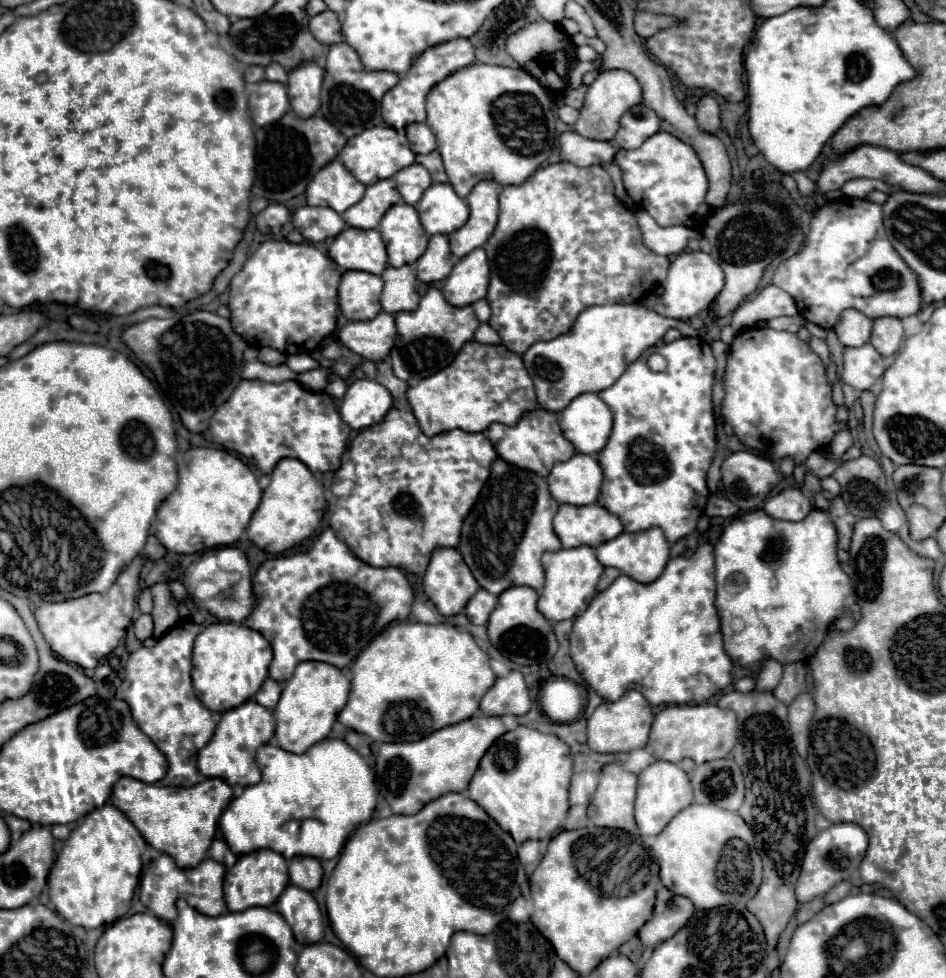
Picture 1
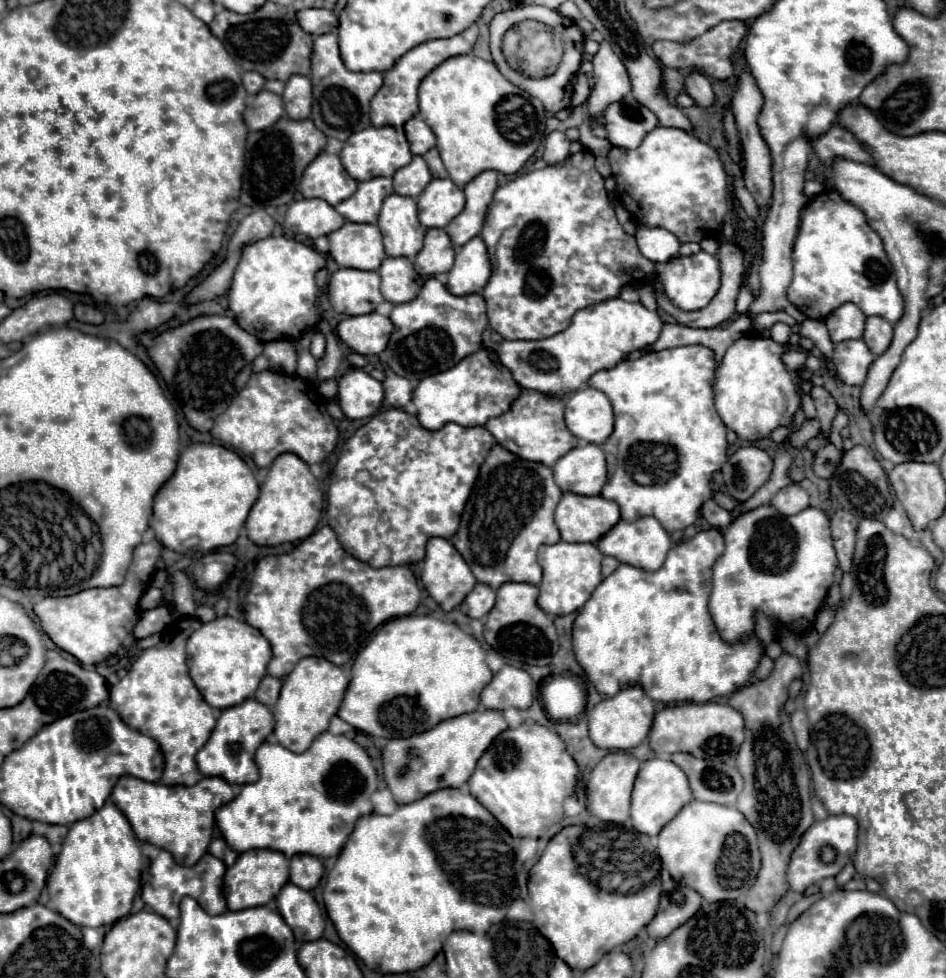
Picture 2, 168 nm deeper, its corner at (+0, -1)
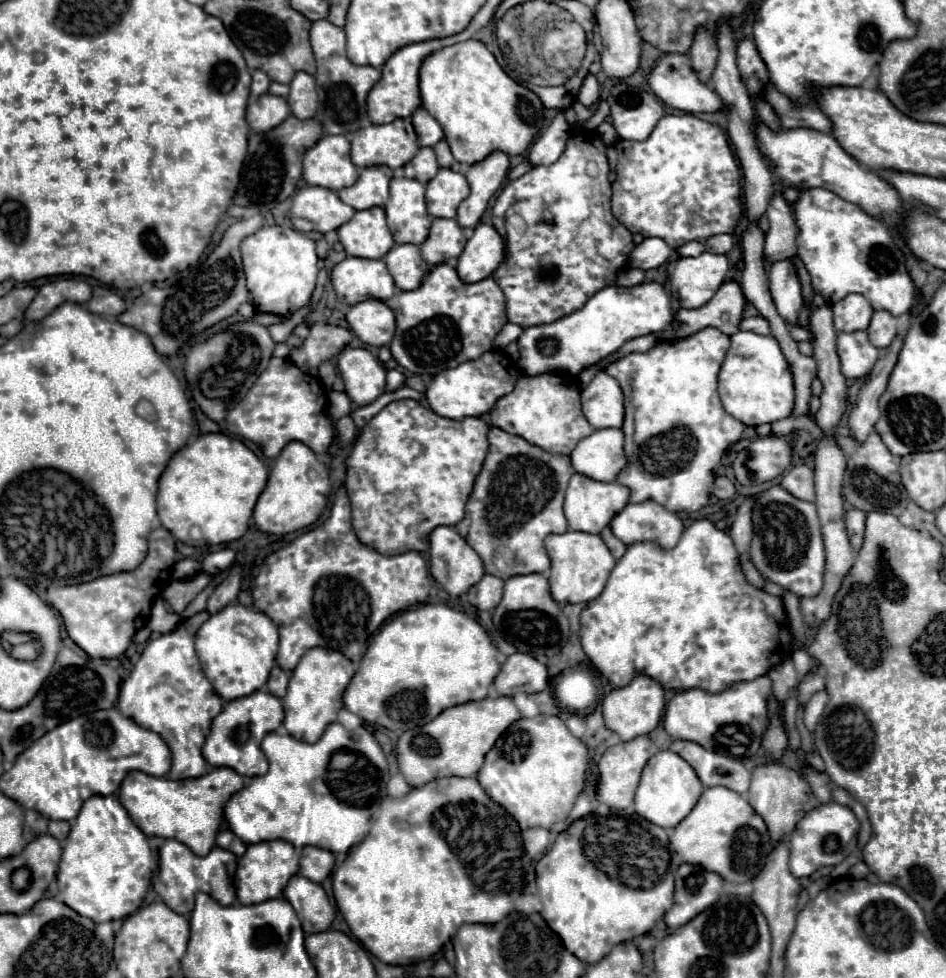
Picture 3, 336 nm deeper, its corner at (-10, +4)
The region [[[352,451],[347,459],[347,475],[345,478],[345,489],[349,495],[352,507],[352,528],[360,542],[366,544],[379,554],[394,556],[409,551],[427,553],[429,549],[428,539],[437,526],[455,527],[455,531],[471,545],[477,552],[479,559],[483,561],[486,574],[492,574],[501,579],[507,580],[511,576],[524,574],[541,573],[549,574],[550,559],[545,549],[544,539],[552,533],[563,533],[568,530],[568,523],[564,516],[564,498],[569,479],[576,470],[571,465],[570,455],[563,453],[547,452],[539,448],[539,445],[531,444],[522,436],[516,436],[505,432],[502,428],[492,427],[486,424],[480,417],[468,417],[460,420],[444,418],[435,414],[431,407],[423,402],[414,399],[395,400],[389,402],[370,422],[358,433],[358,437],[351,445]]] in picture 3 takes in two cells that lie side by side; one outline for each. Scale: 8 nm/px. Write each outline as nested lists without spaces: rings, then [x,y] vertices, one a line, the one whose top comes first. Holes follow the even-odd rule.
[[[414,399],[389,402],[358,433],[347,459],[345,489],[352,507],[352,528],[360,542],[379,554],[394,556],[409,551],[427,553],[428,539],[437,526],[454,527],[464,517],[475,477],[488,452],[488,424],[480,417],[460,420],[435,414],[431,407]]]
[[[492,426],[487,431],[487,440],[487,456],[482,469],[475,477],[471,495],[466,502],[464,517],[454,526],[455,531],[477,552],[479,559],[483,561],[486,574],[497,576],[503,581],[511,576],[524,574],[549,574],[550,559],[544,539],[549,534],[568,530],[564,516],[564,498],[569,479],[576,471],[571,465],[570,455],[547,452],[522,436]]]

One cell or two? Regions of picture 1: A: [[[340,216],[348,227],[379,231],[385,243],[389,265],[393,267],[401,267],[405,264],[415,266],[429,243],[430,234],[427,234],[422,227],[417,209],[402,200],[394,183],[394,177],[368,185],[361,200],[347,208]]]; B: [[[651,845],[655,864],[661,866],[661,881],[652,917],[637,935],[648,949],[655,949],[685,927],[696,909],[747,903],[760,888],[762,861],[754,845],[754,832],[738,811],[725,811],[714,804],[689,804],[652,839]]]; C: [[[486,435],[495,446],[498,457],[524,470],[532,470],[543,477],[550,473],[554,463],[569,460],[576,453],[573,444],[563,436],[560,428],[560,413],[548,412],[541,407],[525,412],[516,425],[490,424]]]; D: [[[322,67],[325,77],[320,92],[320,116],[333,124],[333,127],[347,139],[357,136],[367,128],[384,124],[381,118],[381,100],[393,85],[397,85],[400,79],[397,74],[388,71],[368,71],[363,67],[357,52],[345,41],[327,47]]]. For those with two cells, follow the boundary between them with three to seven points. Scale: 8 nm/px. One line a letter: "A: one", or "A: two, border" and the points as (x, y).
A: two, border (401, 199), (382, 216), (376, 229)
B: two, border (659, 885), (664, 885), (670, 891), (686, 897), (695, 909)
C: one
D: one

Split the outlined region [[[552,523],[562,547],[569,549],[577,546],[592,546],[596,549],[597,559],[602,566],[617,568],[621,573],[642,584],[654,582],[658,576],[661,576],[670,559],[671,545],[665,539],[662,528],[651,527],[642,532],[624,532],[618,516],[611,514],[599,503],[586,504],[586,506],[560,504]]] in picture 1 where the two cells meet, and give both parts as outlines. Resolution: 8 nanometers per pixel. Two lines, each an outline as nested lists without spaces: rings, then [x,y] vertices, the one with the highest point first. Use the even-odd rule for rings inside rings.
[[[599,503],[586,506],[560,504],[552,523],[555,534],[566,549],[577,546],[597,549],[600,544],[617,538],[624,531],[618,516]]]
[[[651,527],[642,532],[623,531],[617,538],[600,544],[596,549],[596,555],[602,566],[617,568],[633,580],[642,582],[642,584],[649,584],[661,576],[667,561],[670,559],[670,546],[670,542],[665,539],[663,529]]]

